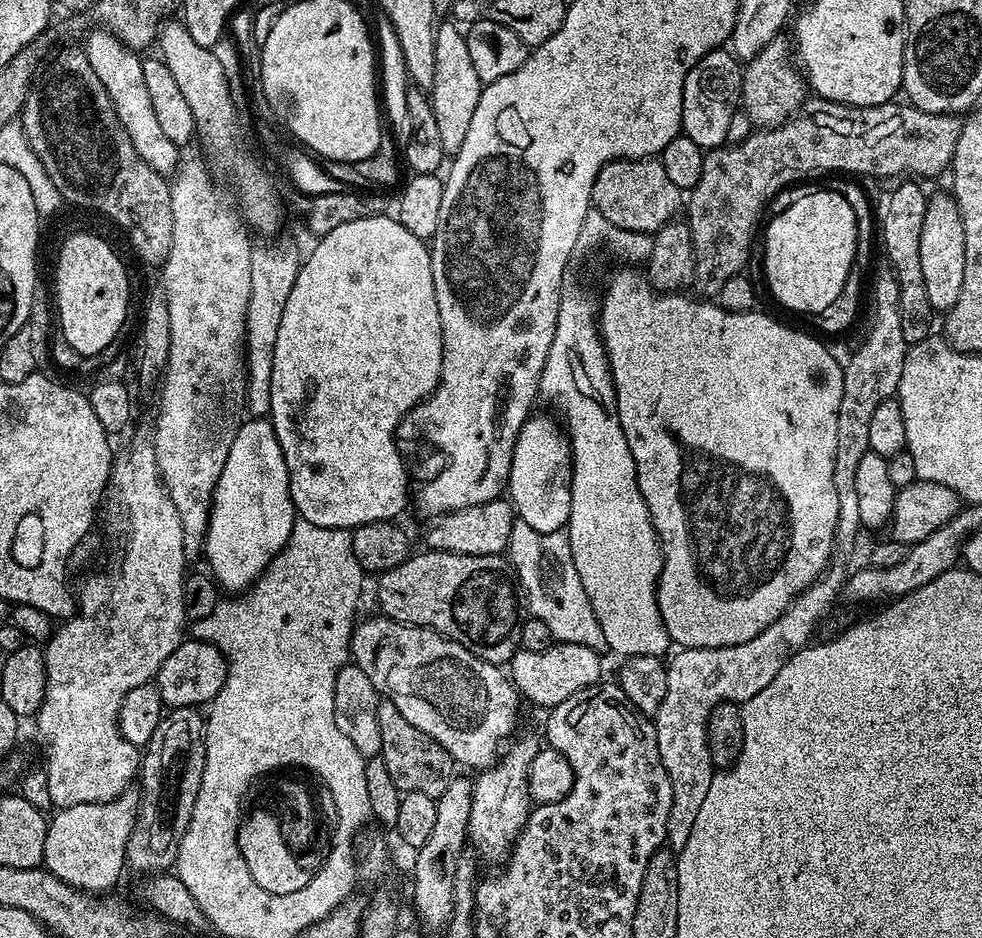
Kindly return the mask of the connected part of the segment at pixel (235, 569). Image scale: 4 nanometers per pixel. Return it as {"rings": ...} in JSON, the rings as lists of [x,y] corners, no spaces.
{"rings":[[[245,419],[240,425],[238,434],[234,434],[230,454],[226,454],[226,466],[222,466],[222,474],[212,495],[208,533],[202,549],[203,559],[208,559],[207,571],[225,593],[243,593],[255,584],[260,575],[268,569],[268,563],[284,549],[297,519],[296,507],[292,505],[292,495],[288,485],[284,451],[278,442],[271,419]]]}

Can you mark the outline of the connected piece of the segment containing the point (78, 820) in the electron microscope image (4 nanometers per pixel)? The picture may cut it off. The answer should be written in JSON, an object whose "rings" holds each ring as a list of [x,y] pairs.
{"rings":[[[131,786],[110,802],[59,809],[57,816],[48,820],[43,867],[80,892],[111,893],[108,891],[119,882],[120,871],[126,868],[124,851],[139,808],[140,793]]]}

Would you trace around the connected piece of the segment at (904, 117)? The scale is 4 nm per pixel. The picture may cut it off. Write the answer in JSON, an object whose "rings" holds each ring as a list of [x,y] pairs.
{"rings":[[[820,100],[820,112],[809,116],[797,114],[775,128],[754,130],[737,144],[725,143],[719,148],[707,149],[702,178],[698,178],[686,196],[686,223],[694,246],[691,287],[697,288],[701,297],[712,298],[722,290],[727,279],[745,271],[752,239],[755,236],[757,239],[760,215],[768,199],[795,180],[804,180],[819,172],[860,177],[900,176],[903,172],[936,176],[943,168],[945,171],[952,163],[961,117],[939,116],[907,102],[896,103],[849,108],[847,104]]]}

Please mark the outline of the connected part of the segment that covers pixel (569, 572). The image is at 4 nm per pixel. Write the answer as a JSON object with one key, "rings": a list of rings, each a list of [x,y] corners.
{"rings":[[[517,519],[510,530],[506,552],[527,609],[529,606],[531,610],[531,617],[545,623],[557,643],[584,645],[598,654],[609,649],[590,598],[587,597],[578,570],[575,569],[567,531],[542,533]]]}

